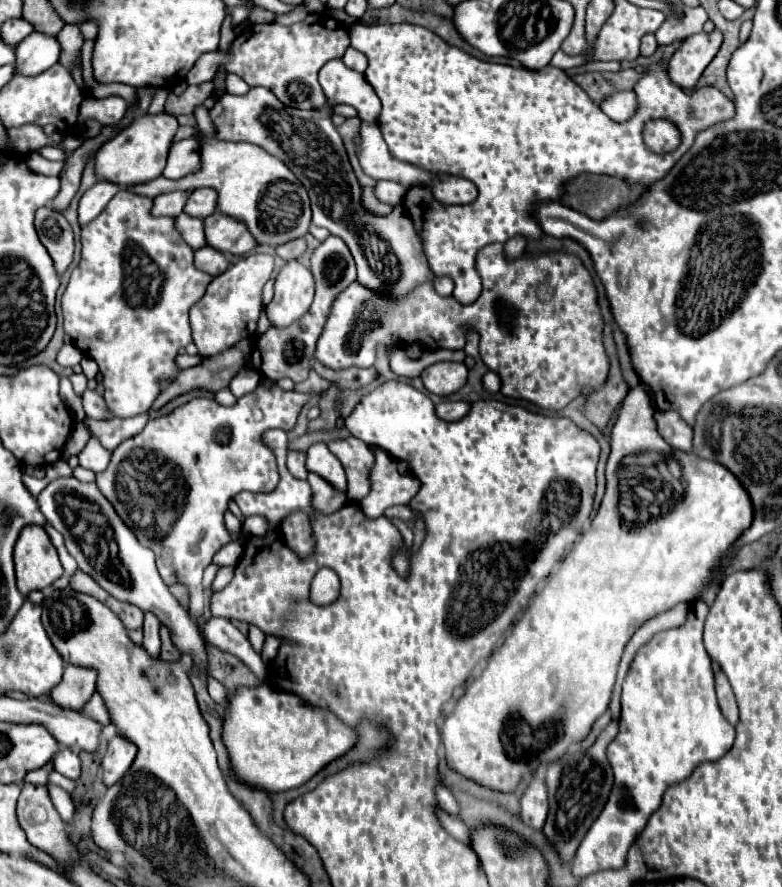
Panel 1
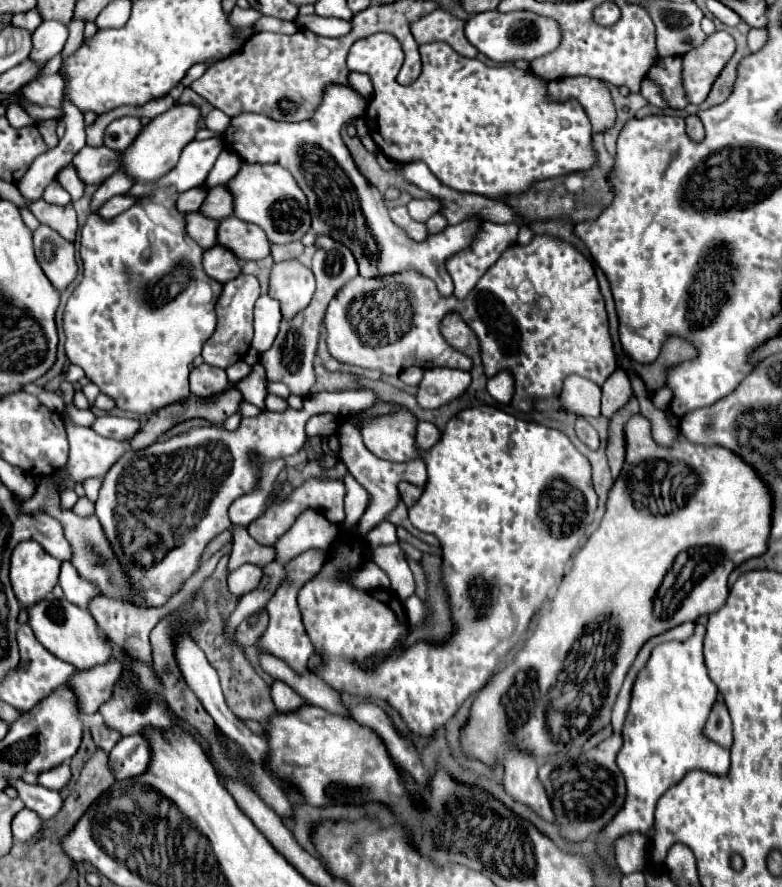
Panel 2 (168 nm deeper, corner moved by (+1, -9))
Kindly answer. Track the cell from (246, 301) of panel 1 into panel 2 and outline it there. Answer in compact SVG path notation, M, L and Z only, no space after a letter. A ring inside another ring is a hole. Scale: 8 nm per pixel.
M240 275L224 285L218 307L216 307L218 309L216 311L216 315L218 315L216 333L214 333L214 337L210 337L204 343L204 349L202 349L204 363L226 369L244 357L244 353L250 349L250 343L252 343L252 333L254 333L252 309L254 309L254 303L258 297L260 297L260 285L258 285L258 279L252 275Z

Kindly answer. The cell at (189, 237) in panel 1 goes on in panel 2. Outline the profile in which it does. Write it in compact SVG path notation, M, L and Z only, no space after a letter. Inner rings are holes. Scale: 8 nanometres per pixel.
M196 211L196 213L188 213L188 235L202 247L202 249L210 249L216 245L216 231L220 221L206 217L204 213Z

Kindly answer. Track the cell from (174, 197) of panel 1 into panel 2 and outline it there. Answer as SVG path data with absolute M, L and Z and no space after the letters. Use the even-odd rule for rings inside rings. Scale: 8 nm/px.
M204 183L204 185L200 185L200 187L194 187L194 189L190 189L190 191L184 191L184 193L180 195L178 209L180 209L182 213L198 211L198 209L200 209L200 205L204 203L204 199L206 199L206 193L208 193L206 183Z

